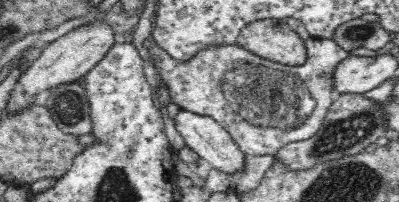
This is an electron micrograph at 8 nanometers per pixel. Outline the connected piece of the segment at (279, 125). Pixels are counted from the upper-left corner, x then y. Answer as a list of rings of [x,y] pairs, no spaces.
[[[310,35],[307,44],[309,57],[304,64],[287,66],[263,59],[252,51],[241,47],[236,41],[235,43],[211,43],[205,49],[197,51],[187,61],[173,59],[156,44],[152,36],[145,41],[145,46],[155,63],[159,77],[161,77],[161,87],[167,88],[169,101],[187,111],[212,117],[231,134],[239,149],[247,156],[275,155],[284,145],[312,138],[322,128],[330,105],[336,97],[333,86],[331,86],[333,80],[329,75],[335,69],[335,65],[348,55],[331,38],[313,38]]]

